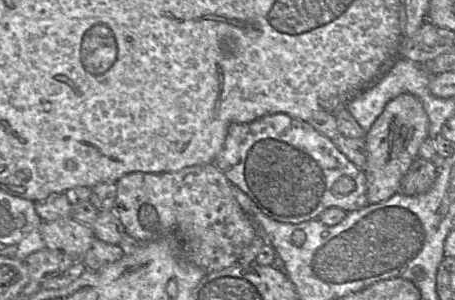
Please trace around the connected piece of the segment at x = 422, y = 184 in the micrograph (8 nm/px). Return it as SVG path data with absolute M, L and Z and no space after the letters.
M418 156L400 182L399 192L406 196L424 194L437 178L437 168L430 160Z

